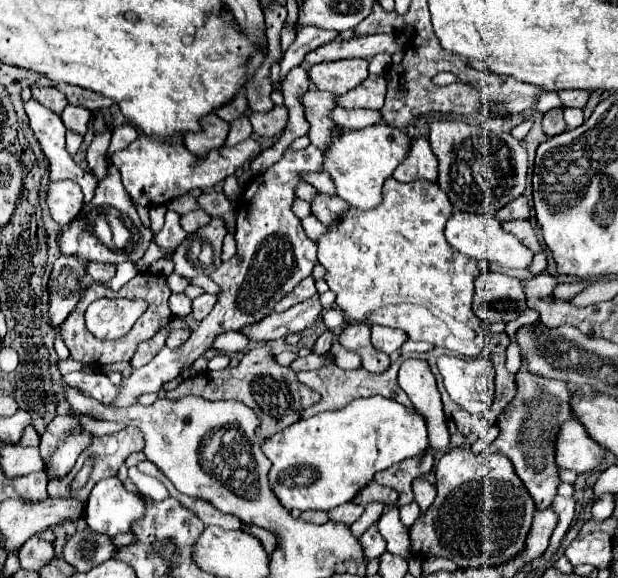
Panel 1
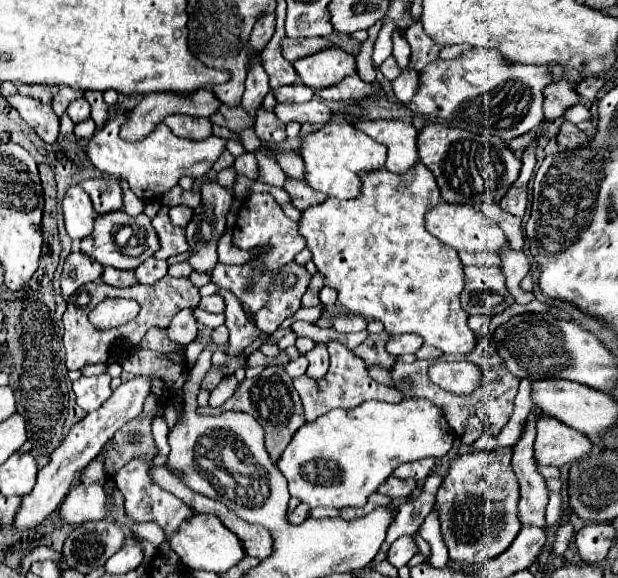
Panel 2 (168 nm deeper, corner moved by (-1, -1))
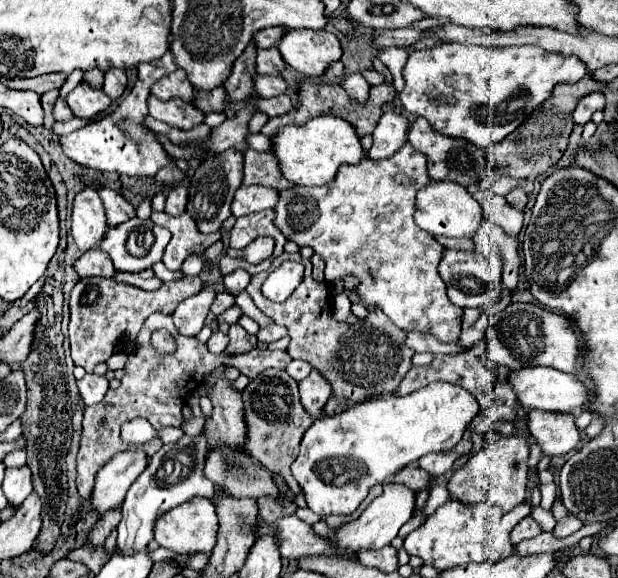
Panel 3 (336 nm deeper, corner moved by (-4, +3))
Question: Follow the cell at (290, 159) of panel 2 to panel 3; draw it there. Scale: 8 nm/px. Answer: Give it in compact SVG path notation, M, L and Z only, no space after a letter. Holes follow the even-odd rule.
M258 133L258 135L248 135L246 137L246 143L252 147L252 149L256 149L256 151L272 151L272 141L266 137L266 135L262 135L262 133Z

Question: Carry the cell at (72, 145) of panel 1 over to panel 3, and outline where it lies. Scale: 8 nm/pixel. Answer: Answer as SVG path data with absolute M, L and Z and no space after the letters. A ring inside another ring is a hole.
M76 69L76 71L72 71L72 73L68 75L68 81L66 81L66 83L64 83L64 87L60 89L62 99L66 97L66 93L68 93L68 91L72 91L72 89L82 81L82 75L84 75L84 71L82 71L82 69Z

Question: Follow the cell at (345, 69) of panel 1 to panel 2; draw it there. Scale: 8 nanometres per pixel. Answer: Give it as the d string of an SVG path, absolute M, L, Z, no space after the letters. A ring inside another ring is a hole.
M325 49L293 63L301 81L311 89L325 89L357 73L355 57L343 49Z

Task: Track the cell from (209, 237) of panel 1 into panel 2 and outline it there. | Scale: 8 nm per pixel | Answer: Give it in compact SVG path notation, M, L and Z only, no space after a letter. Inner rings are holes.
M217 183L201 185L201 195L203 201L185 229L191 251L187 263L193 271L205 273L217 265L217 241L225 231L225 215L229 213L233 197Z

